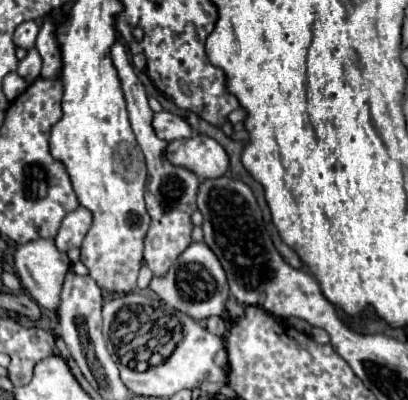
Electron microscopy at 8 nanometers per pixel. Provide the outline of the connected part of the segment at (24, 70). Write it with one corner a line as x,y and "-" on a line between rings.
32,48
32,50
28,50
28,56
20,62
20,66
18,66
16,72
18,72
28,84
32,84
32,82
40,76
40,68
42,68
42,58
40,58
38,50

